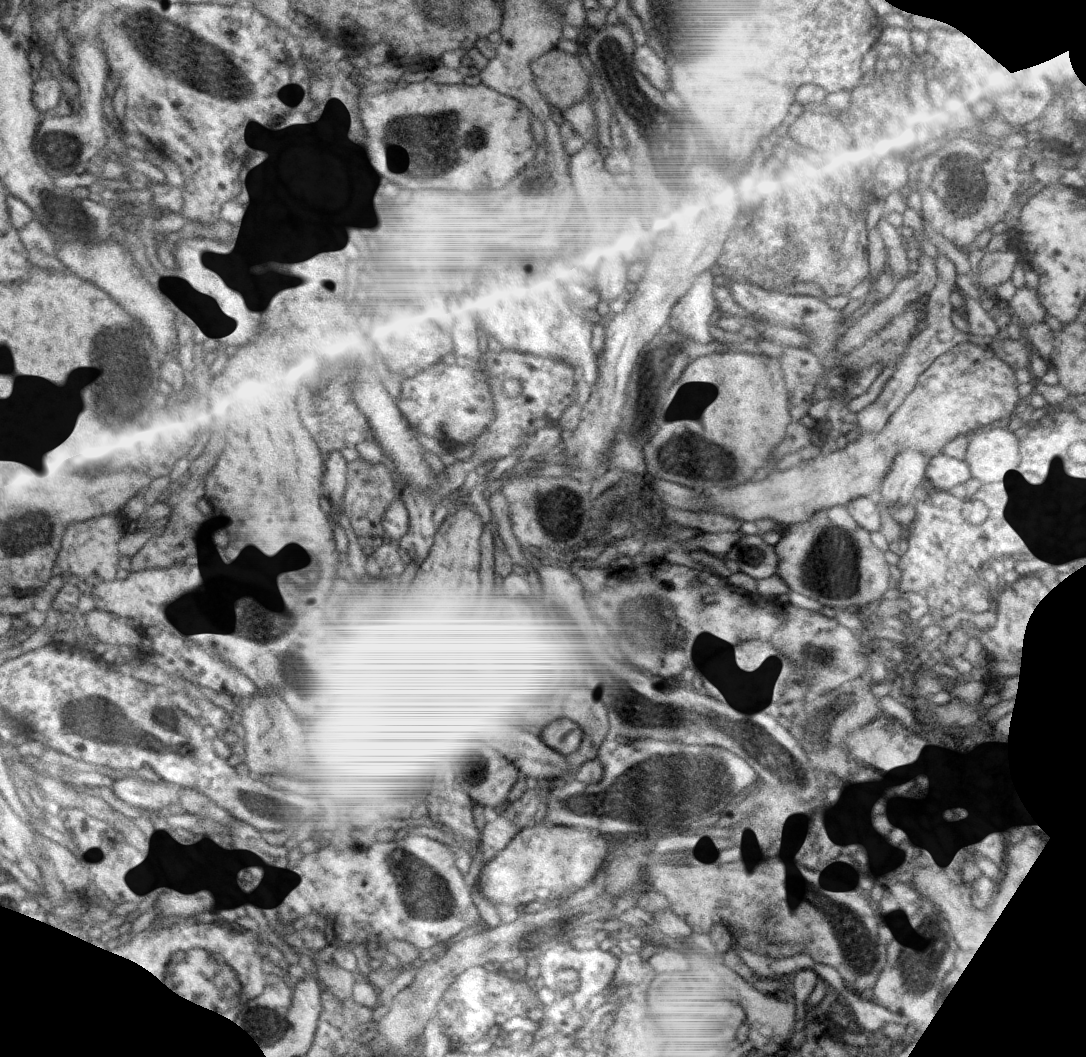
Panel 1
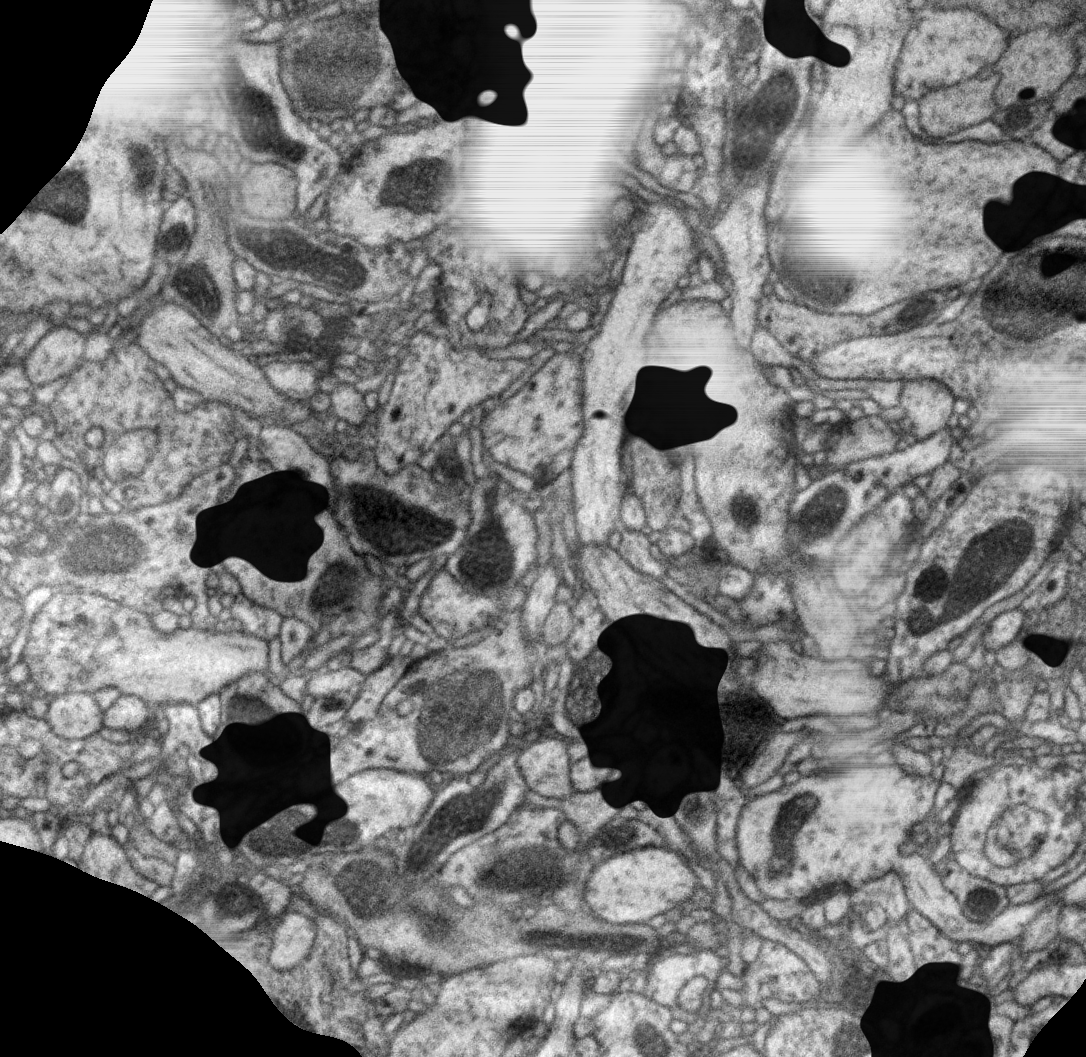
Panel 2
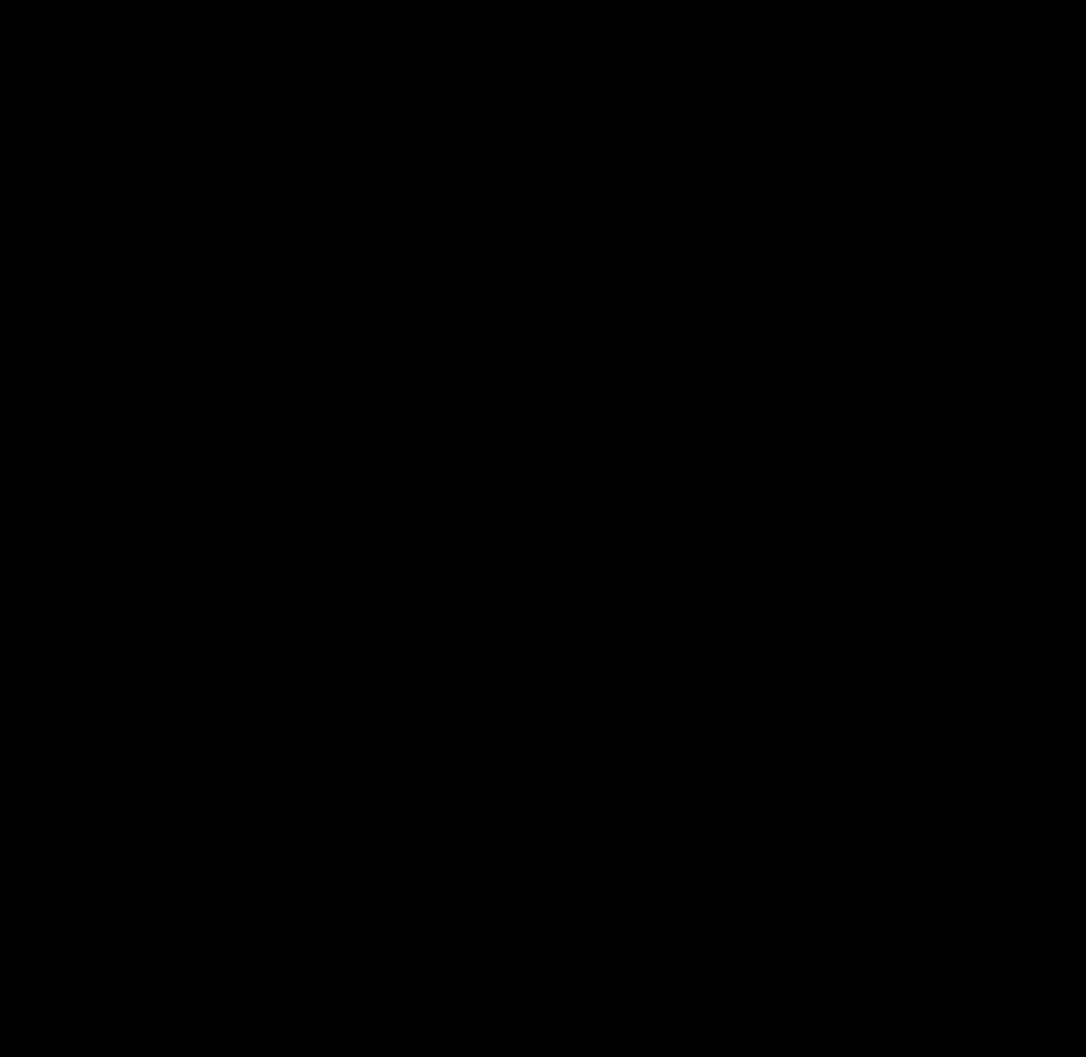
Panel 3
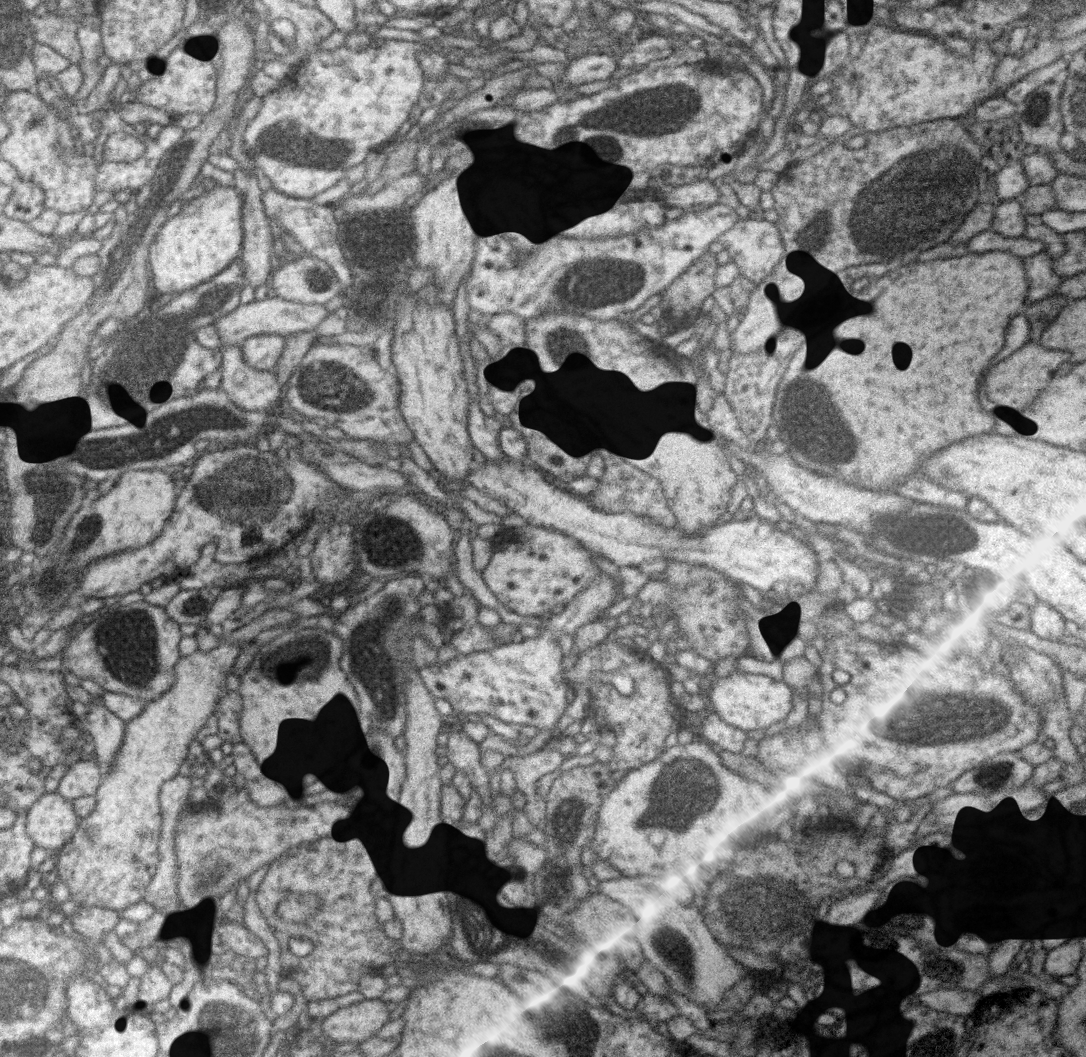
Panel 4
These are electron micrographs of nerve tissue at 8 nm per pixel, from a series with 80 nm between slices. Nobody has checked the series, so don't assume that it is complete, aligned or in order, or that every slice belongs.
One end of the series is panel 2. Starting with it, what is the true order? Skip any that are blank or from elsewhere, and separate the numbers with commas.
2, 4, 1

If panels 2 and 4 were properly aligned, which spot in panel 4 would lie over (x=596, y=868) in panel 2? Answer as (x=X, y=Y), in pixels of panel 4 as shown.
(x=186, y=294)

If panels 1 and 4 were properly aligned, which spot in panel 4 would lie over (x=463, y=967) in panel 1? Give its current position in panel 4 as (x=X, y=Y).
(x=215, y=104)

